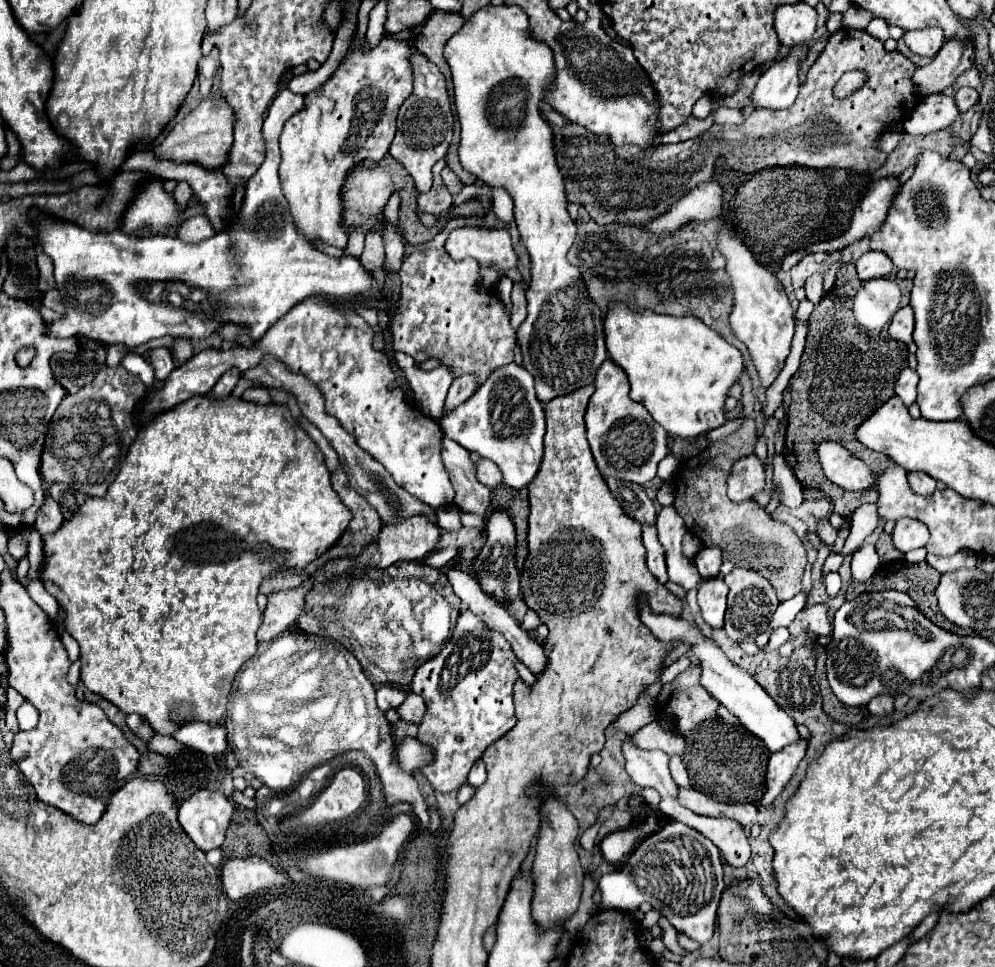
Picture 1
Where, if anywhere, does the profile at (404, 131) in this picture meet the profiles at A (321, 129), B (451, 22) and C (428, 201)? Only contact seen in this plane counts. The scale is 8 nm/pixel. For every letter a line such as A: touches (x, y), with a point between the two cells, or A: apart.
A: touches (404, 99)
B: touches (440, 72)
C: touches (430, 187)

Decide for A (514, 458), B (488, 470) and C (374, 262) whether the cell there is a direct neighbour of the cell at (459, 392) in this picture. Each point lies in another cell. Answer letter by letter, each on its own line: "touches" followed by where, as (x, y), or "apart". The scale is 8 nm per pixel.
A: touches (460, 403)
B: apart
C: apart

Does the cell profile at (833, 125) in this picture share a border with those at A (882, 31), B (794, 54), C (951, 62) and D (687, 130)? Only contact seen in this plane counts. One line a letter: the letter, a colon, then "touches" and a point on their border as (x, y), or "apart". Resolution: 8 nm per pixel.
A: touches (874, 36)
B: touches (783, 108)
C: touches (915, 84)
D: touches (686, 140)

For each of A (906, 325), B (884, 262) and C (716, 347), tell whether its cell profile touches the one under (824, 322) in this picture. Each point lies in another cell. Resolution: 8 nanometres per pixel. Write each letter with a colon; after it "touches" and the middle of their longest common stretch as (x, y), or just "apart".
A: touches (895, 338)
B: touches (856, 273)
C: apart

